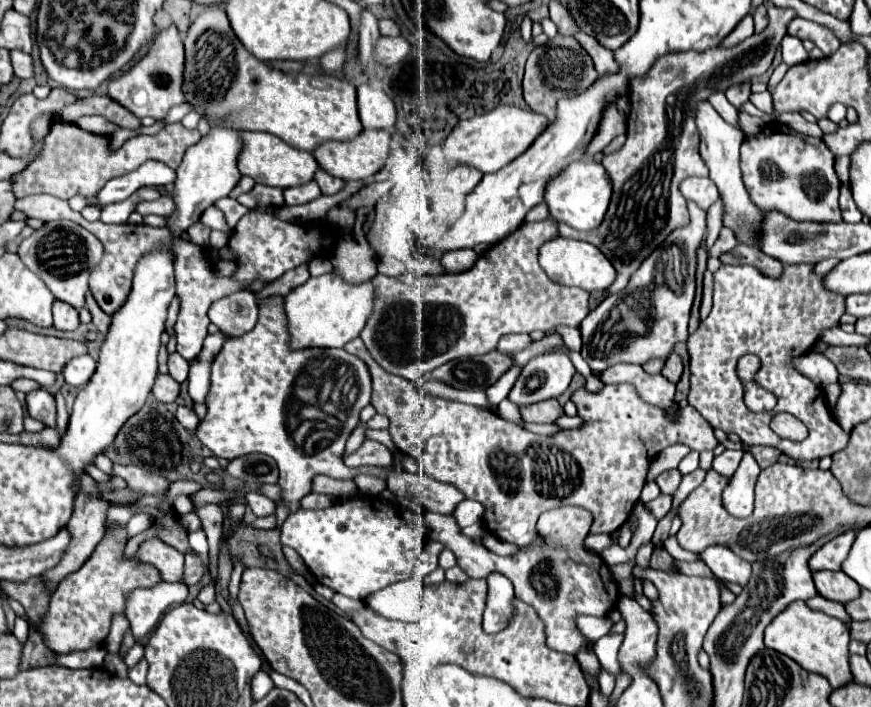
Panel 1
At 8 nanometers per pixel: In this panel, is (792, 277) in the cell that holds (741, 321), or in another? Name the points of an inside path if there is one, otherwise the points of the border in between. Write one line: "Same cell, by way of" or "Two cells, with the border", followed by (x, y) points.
Same cell, by way of (748, 325), (760, 306)

